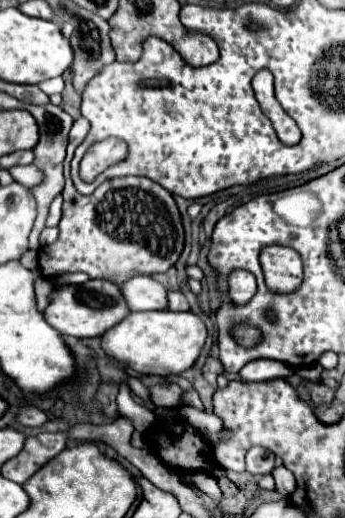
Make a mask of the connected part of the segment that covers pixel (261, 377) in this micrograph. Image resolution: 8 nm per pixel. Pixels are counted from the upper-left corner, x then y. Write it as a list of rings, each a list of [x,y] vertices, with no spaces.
[[[254,359],[250,363],[246,363],[240,371],[240,377],[244,381],[270,381],[270,379],[286,379],[292,375],[292,367],[282,363],[282,361],[274,361],[274,359]]]

